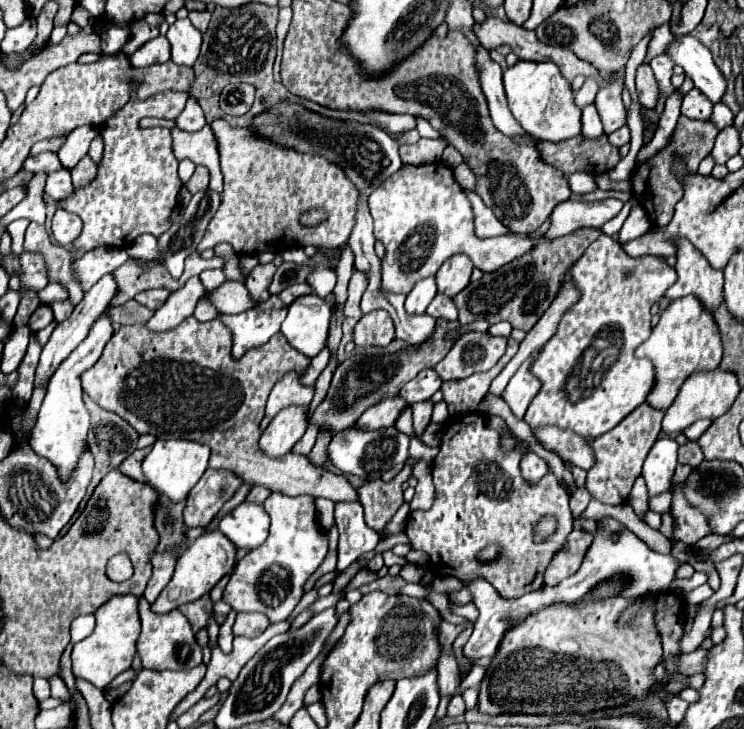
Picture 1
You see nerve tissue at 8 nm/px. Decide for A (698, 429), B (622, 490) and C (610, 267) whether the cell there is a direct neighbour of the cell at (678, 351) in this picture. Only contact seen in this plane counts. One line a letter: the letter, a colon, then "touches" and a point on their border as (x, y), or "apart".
A: apart
B: touches (653, 407)
C: touches (650, 361)

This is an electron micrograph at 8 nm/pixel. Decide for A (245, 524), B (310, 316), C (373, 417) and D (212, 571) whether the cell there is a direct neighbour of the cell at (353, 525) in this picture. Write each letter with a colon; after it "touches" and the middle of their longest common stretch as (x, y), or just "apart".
A: apart
B: apart
C: apart
D: apart

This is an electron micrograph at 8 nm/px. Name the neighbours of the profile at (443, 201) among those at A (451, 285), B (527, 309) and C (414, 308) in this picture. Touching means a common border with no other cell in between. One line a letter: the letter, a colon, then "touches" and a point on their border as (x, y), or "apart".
A: touches (452, 256)
B: touches (513, 260)
C: touches (417, 283)

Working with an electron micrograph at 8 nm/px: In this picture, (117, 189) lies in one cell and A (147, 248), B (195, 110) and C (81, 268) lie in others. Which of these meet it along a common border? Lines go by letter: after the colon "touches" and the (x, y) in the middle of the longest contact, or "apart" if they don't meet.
A: touches (142, 234)
B: touches (183, 108)
C: touches (106, 246)

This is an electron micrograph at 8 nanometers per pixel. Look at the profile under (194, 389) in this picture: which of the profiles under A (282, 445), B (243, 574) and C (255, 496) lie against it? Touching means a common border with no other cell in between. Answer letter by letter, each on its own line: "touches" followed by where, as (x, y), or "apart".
A: touches (264, 454)
B: touches (293, 495)
C: touches (262, 486)

